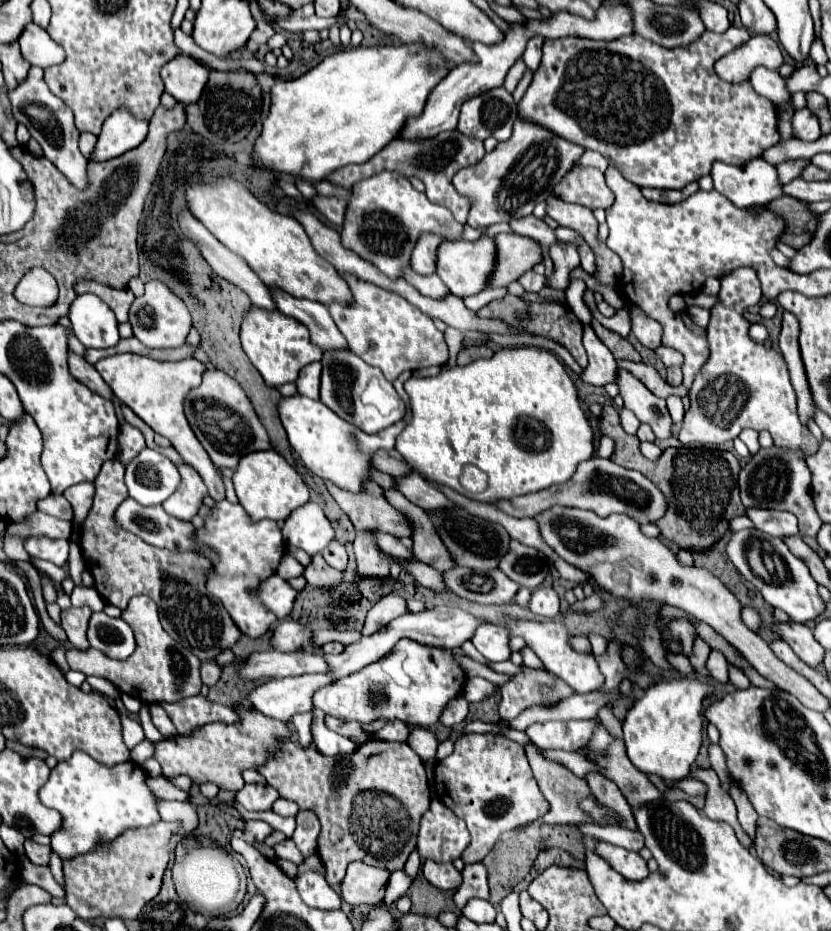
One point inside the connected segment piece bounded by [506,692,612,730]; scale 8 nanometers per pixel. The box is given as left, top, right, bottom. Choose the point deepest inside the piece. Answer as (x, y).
(580, 706)

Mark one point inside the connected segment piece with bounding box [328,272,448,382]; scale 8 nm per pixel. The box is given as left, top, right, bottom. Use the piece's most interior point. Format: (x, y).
(385, 330)

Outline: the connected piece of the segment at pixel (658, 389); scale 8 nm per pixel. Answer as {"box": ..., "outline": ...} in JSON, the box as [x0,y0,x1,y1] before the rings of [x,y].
{"box":[616,360,688,398],"outline":[[[616,360],[616,364],[618,364],[620,370],[626,370],[626,372],[630,372],[632,376],[636,376],[636,378],[638,378],[652,394],[656,394],[658,398],[668,398],[668,396],[672,395],[686,396],[688,394],[688,390],[685,386],[682,386],[682,384],[678,387],[666,384],[666,382],[660,378],[660,374],[656,372],[656,368],[652,368],[652,366],[648,366],[648,364],[642,364],[642,362],[634,364],[634,362],[626,362],[626,360]]]}

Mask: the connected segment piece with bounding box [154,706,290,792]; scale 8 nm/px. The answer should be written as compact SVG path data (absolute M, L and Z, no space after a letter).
M236 706L236 712L240 714L242 724L222 726L220 722L214 722L214 724L206 724L204 730L194 730L194 734L174 736L174 738L156 742L154 758L160 762L164 776L186 774L196 784L214 782L216 786L224 790L238 792L244 786L242 770L262 766L262 762L270 758L276 746L276 738L290 736L290 732L288 732L288 724L274 722L274 718L264 718L264 714L258 714L256 710Z

